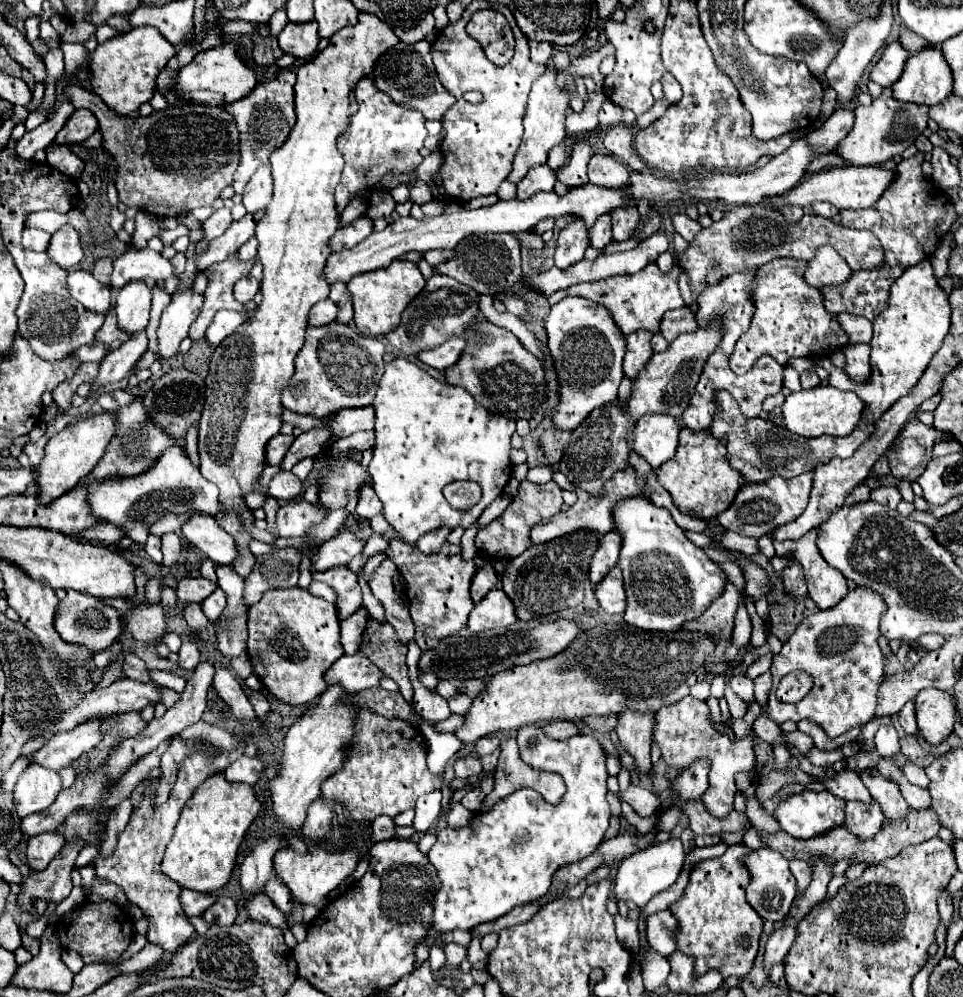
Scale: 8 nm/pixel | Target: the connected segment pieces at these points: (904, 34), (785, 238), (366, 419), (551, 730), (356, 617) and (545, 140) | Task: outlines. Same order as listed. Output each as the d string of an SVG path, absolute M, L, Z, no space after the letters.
M902 27L900 29L900 39L898 39L900 43L902 43L902 47L906 49L906 51L910 51L910 53L914 53L914 51L918 51L918 49L924 49L924 47L928 47L930 43L928 41L924 41L922 37L916 37L916 33L912 33L910 29L906 29L906 27Z
M764 205L732 207L724 219L704 229L684 253L676 255L676 261L682 263L682 267L688 271L692 285L704 285L706 271L710 265L716 265L724 273L724 277L728 277L736 271L758 269L760 265L776 257L794 257L810 261L810 257L814 257L816 249L822 245L832 245L836 253L844 257L852 271L874 269L876 265L884 263L884 249L880 241L876 241L876 235L872 231L846 229L834 223L832 219L820 217L816 213L806 213L798 225L788 225L782 213L770 211Z
M358 407L358 409L340 409L336 417L328 423L332 437L348 437L356 431L374 429L374 409Z
M552 721L552 723L542 725L542 729L544 729L544 735L552 739L568 739L578 733L576 725L570 721Z
M362 605L354 615L350 615L348 619L344 619L340 623L342 625L342 647L344 647L346 653L356 653L358 651L358 645L360 645L364 629L366 629L368 618L368 610Z
M546 71L532 85L532 91L530 91L530 101L528 101L526 115L524 115L524 137L522 137L520 149L514 157L514 167L508 175L510 183L518 185L522 181L522 177L528 173L528 169L532 169L536 165L546 165L548 151L566 137L566 129L564 129L564 111L566 111L566 107L568 107L568 101L564 97L564 93L556 87L556 73Z

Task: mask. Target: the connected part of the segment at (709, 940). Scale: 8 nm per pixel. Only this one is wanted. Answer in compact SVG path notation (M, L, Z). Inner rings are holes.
M738 843L730 845L722 857L696 863L682 897L670 905L670 911L680 925L678 949L696 959L696 973L718 969L724 977L736 975L742 979L752 969L758 953L762 919L746 901L746 887L750 885L752 875L742 859L750 851L750 847Z

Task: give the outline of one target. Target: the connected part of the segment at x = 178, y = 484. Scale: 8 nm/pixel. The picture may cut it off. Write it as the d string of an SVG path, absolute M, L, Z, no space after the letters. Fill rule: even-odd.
M182 447L166 449L164 455L154 463L154 467L138 477L110 477L102 483L94 483L92 487L88 487L88 503L92 505L92 511L96 513L96 517L100 517L100 521L122 527L126 535L140 545L146 543L148 525L152 525L166 513L182 515L186 511L198 509L208 515L216 515L220 513L220 509L224 509L216 497L214 485L200 475L198 467L190 463Z

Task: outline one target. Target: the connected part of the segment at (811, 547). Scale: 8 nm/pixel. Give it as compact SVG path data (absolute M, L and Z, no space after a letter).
M818 529L800 537L800 541L774 541L776 555L788 555L798 561L806 575L808 595L820 609L830 609L848 593L844 575L838 569L832 569L818 551L816 545Z

